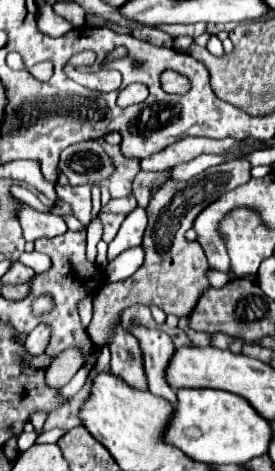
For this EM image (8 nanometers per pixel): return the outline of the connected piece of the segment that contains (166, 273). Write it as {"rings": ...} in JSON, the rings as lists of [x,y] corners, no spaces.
{"rings":[[[232,160],[212,168],[206,168],[202,174],[190,180],[164,180],[158,188],[152,188],[150,202],[146,206],[148,226],[144,232],[144,264],[122,282],[106,282],[94,296],[92,322],[88,334],[96,346],[106,346],[108,340],[116,334],[116,324],[120,322],[122,312],[132,304],[158,306],[166,314],[178,318],[188,318],[198,304],[202,292],[210,288],[208,282],[208,260],[198,242],[184,238],[184,232],[192,228],[194,216],[200,214],[206,204],[214,198],[226,194],[228,190],[246,184],[250,180],[250,164],[246,160]]]}

